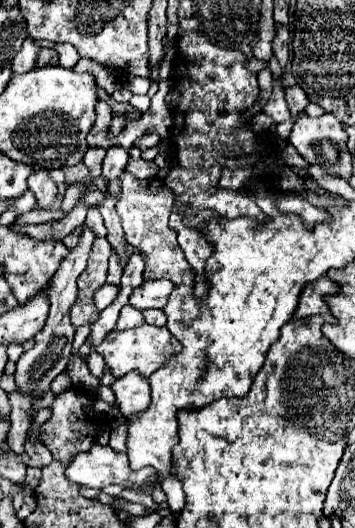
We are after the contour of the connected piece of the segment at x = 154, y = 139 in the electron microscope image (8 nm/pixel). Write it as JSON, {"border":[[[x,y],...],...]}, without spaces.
{"border":[[[157,133],[144,134],[135,141],[135,146],[141,151],[146,148],[157,146],[160,142],[160,136]]]}

